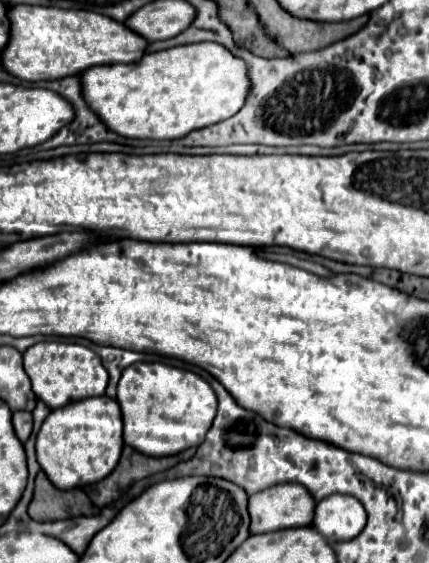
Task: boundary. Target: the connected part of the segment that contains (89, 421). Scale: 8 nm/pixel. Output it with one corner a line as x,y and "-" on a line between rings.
108,396
86,398
56,408
44,420
36,438
38,464
60,490
94,484
106,478
118,464
122,452
122,414
116,400

